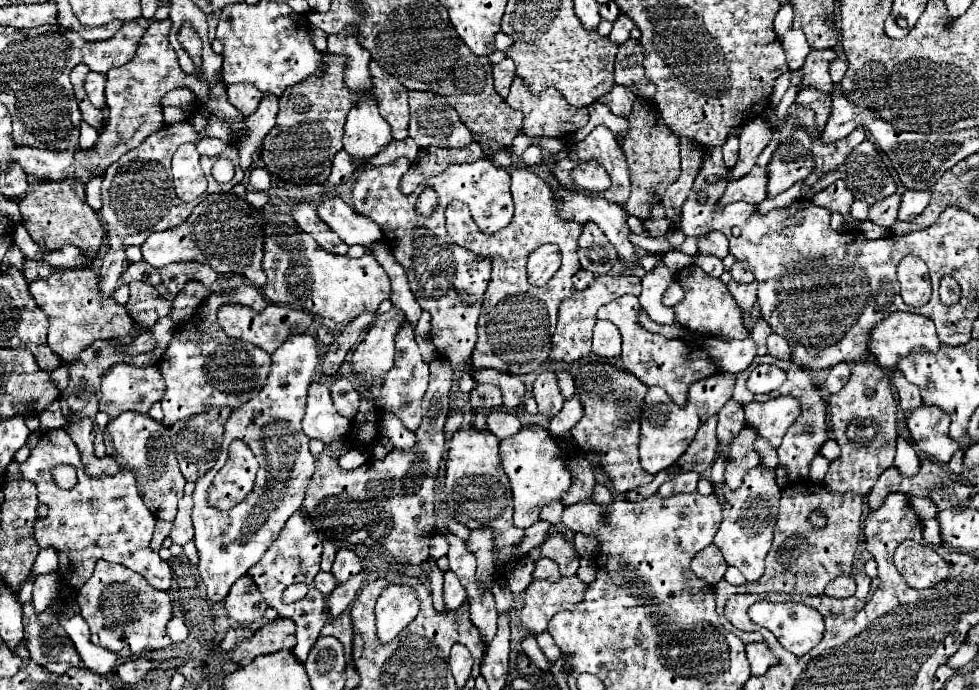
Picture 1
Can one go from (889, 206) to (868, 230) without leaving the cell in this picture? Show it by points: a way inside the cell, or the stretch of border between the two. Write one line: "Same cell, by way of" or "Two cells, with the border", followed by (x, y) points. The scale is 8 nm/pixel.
Two cells, with the border (868, 219), (870, 222), (873, 222), (874, 224), (881, 226), (882, 228), (890, 229)

